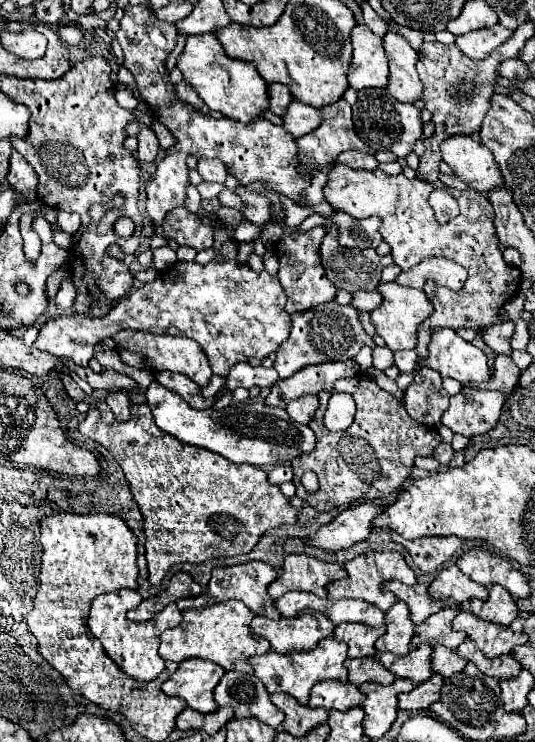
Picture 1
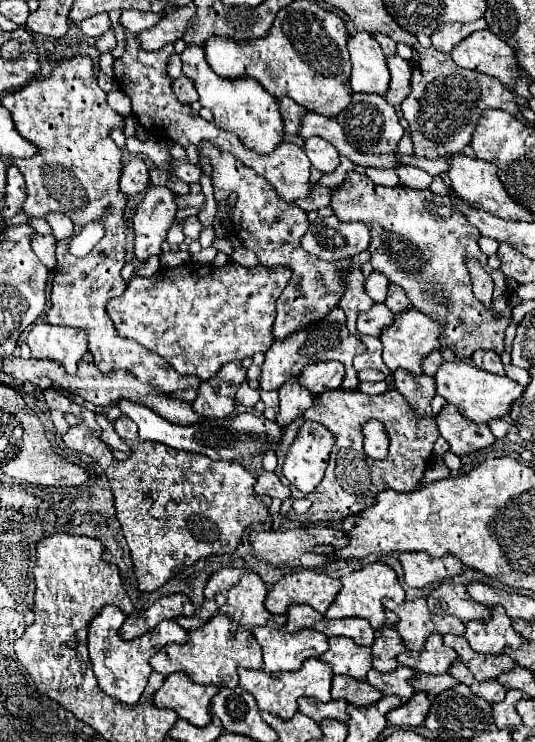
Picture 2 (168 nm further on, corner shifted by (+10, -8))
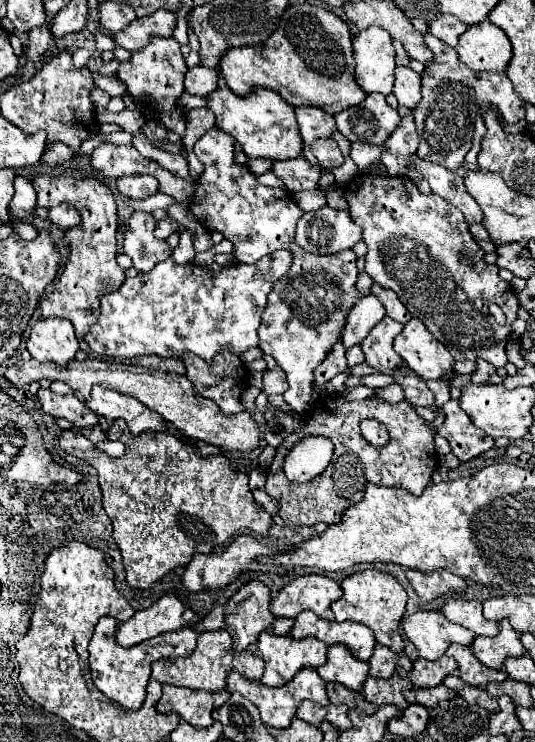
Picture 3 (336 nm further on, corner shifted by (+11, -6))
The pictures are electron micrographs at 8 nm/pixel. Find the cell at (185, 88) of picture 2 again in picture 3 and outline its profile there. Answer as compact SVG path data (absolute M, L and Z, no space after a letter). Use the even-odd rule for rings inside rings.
M194 66L194 68L188 68L184 86L186 86L188 94L206 96L208 92L212 92L216 88L216 80L218 80L216 70L210 70L206 66Z

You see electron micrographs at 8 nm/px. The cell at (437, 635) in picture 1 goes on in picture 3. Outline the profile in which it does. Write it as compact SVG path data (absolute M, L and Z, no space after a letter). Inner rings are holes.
M442 656L434 662L430 660L424 660L424 658L418 658L414 660L412 664L412 670L396 670L400 676L412 680L414 686L420 686L420 688L426 688L426 686L438 686L442 684L442 680L456 672L456 660L454 658L448 658L448 656Z

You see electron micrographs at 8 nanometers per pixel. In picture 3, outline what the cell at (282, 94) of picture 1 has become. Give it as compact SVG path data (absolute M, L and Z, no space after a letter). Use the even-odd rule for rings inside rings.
M314 106L294 108L294 114L298 122L298 132L306 144L312 144L318 138L330 138L336 130L334 118L328 112L318 110Z

